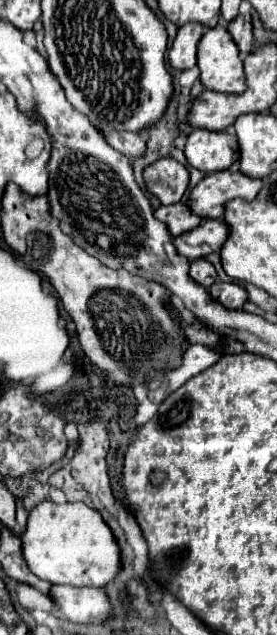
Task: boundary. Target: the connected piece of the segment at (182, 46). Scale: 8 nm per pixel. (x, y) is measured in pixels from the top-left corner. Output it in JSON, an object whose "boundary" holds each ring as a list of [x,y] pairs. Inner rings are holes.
{"boundary":[[[186,23],[178,29],[178,35],[172,43],[172,49],[168,53],[170,67],[184,71],[192,69],[196,65],[196,45],[204,33],[204,27],[198,23]]]}

